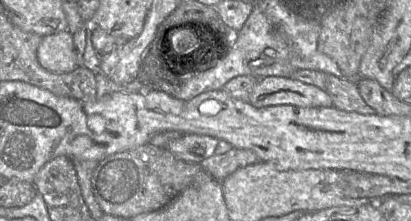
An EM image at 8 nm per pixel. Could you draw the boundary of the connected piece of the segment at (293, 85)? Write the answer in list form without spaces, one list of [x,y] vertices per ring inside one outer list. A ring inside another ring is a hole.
[[[269,76],[258,79],[249,103],[256,108],[292,105],[297,107],[332,107],[329,94],[319,87],[291,77]]]

